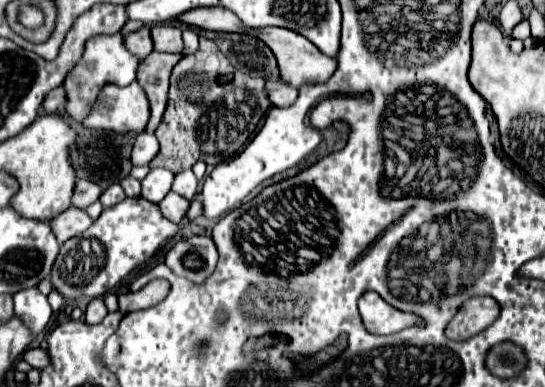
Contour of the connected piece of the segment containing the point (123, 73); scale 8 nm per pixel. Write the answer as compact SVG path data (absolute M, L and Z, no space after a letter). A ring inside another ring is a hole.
M102 34L102 36L90 38L84 46L84 54L82 54L80 62L76 62L76 66L72 66L72 70L68 72L68 78L62 84L62 88L66 92L66 112L68 112L68 116L76 122L82 122L90 114L92 104L96 102L100 90L106 84L128 86L130 82L134 82L138 62L140 60L126 50L120 34L110 34L110 36Z

